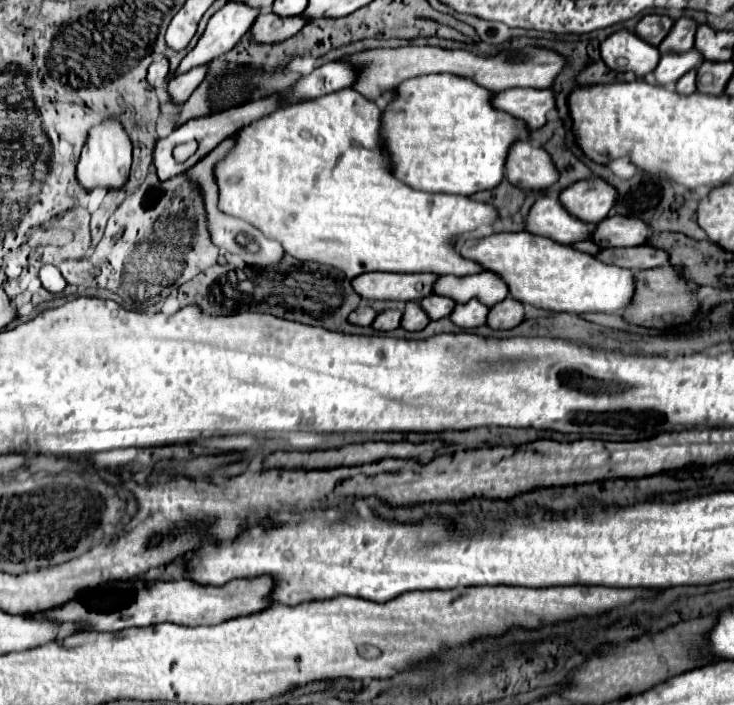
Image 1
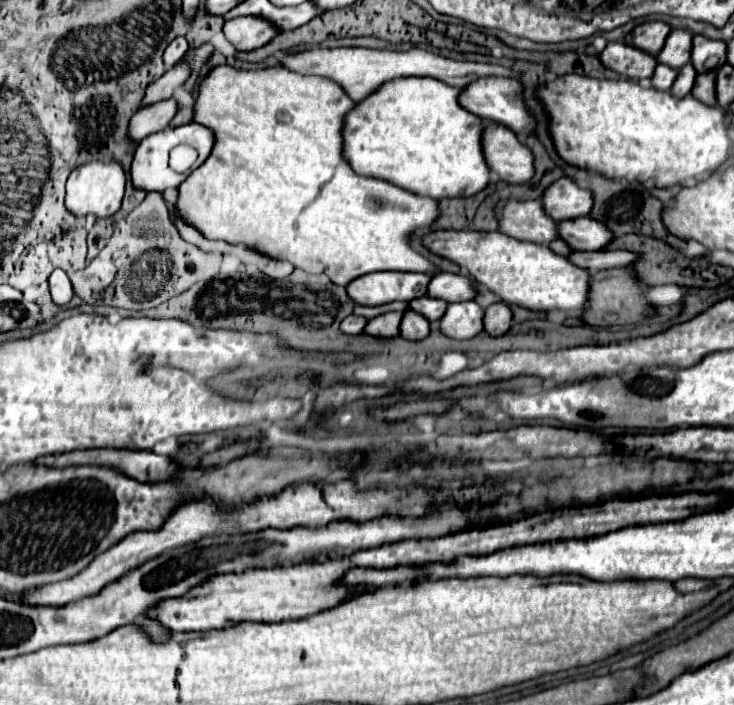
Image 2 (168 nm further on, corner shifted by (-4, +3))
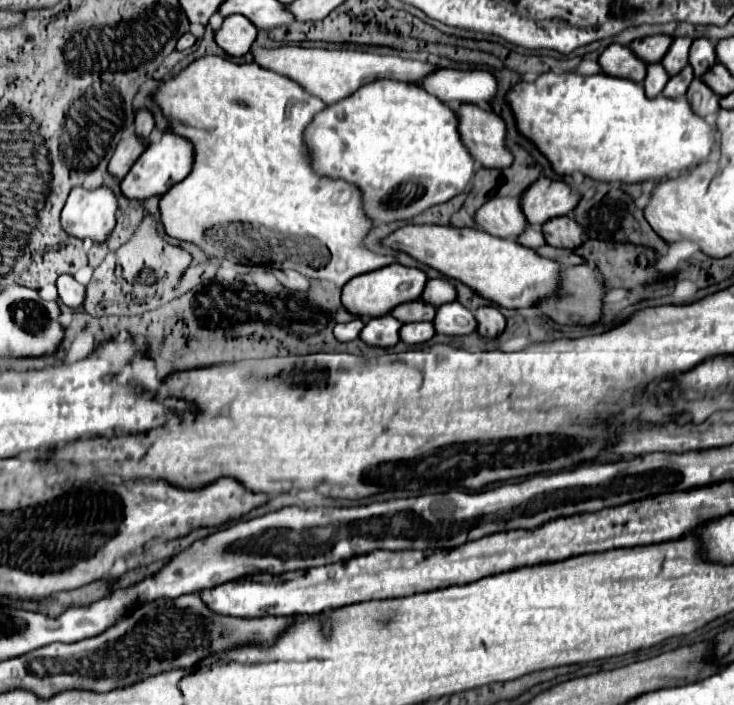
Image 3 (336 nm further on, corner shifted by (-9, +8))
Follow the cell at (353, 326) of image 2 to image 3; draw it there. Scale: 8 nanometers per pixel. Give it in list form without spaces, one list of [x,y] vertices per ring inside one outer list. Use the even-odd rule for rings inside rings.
[[[354,319],[354,321],[350,321],[350,323],[338,323],[338,325],[334,327],[334,337],[336,337],[340,343],[354,341],[354,339],[360,335],[362,327],[364,327],[364,323],[362,323],[360,319]]]

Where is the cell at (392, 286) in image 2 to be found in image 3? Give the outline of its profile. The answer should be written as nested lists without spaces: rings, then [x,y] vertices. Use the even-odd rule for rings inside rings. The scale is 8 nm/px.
[[[394,263],[350,279],[342,291],[342,305],[346,307],[346,311],[350,311],[356,317],[380,317],[380,315],[388,315],[400,303],[420,299],[424,285],[426,285],[424,271]]]

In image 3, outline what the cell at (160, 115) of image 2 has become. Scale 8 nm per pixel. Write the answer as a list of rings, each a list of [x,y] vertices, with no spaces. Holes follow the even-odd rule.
[[[132,135],[130,139],[118,143],[110,163],[108,163],[108,173],[114,177],[114,179],[122,179],[130,167],[136,163],[136,159],[142,155],[142,143],[138,143],[138,137]]]

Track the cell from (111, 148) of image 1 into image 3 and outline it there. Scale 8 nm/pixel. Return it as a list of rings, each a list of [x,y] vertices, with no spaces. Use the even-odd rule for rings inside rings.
[[[76,187],[62,209],[60,223],[70,237],[102,243],[116,225],[116,209],[118,201],[110,189],[98,187],[88,191]]]

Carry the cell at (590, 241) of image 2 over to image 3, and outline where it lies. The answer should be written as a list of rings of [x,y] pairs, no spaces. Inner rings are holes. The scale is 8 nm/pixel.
[[[554,217],[548,223],[542,225],[542,233],[546,239],[546,245],[552,247],[564,247],[564,249],[576,249],[582,245],[582,229],[578,223],[574,223],[572,217]]]

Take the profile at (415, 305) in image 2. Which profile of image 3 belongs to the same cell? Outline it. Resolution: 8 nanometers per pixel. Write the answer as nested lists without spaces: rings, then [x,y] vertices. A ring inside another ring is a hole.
[[[418,299],[414,303],[402,303],[402,307],[396,307],[390,315],[400,323],[420,323],[420,321],[434,321],[436,309]]]

